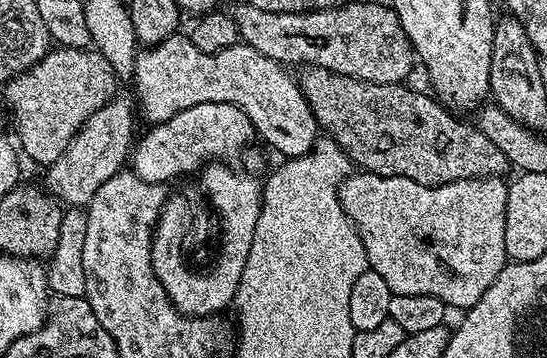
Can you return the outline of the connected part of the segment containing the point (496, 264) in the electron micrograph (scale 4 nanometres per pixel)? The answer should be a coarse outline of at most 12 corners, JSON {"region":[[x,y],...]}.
{"region":[[501,178],[337,191],[393,295],[463,312],[508,263]]}

